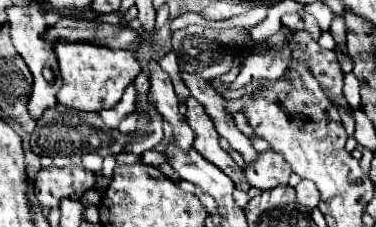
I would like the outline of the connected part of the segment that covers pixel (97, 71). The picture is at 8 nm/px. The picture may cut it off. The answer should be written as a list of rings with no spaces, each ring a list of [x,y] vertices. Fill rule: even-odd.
[[[54,42],[54,54],[62,76],[58,102],[74,110],[112,108],[124,94],[124,88],[140,74],[140,64],[130,50],[112,50],[90,42]]]

